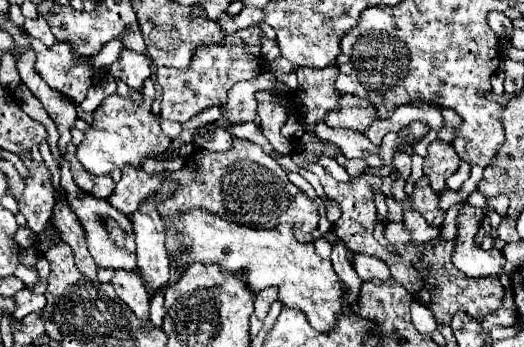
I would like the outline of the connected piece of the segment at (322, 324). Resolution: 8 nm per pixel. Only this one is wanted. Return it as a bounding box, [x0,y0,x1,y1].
[162,209,347,331]

